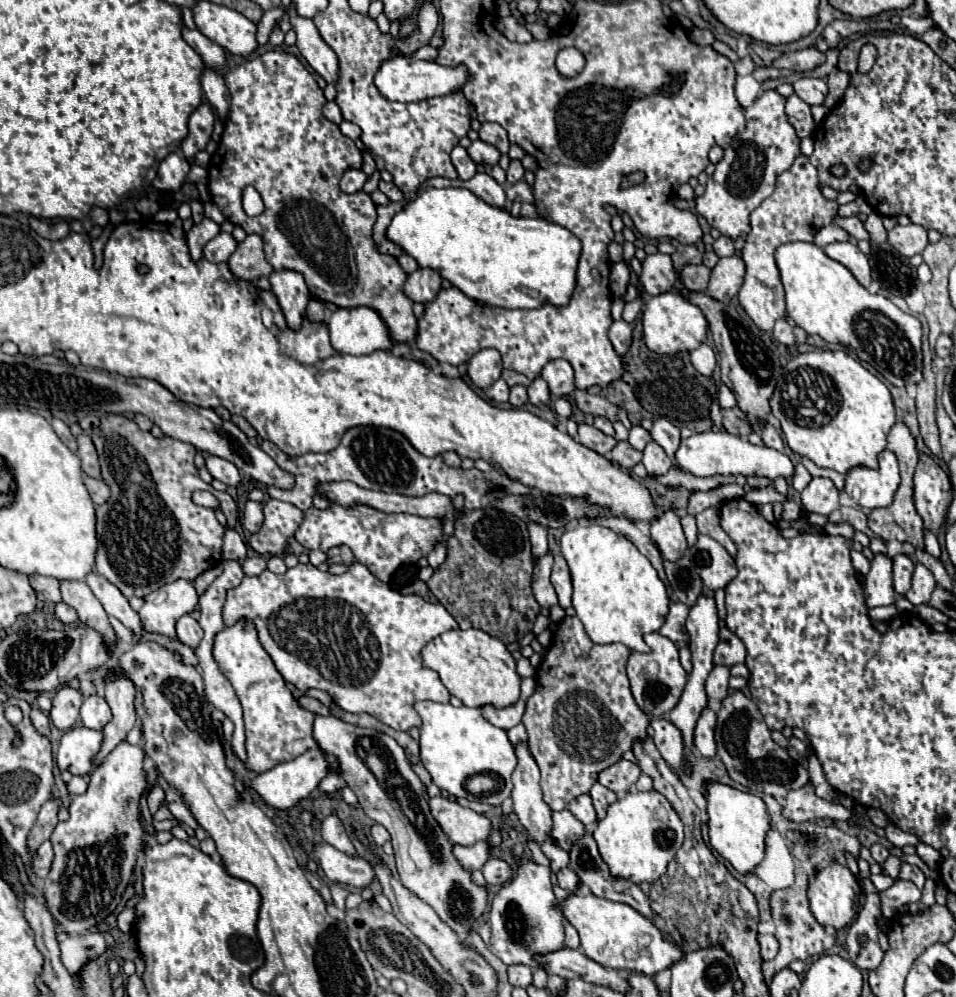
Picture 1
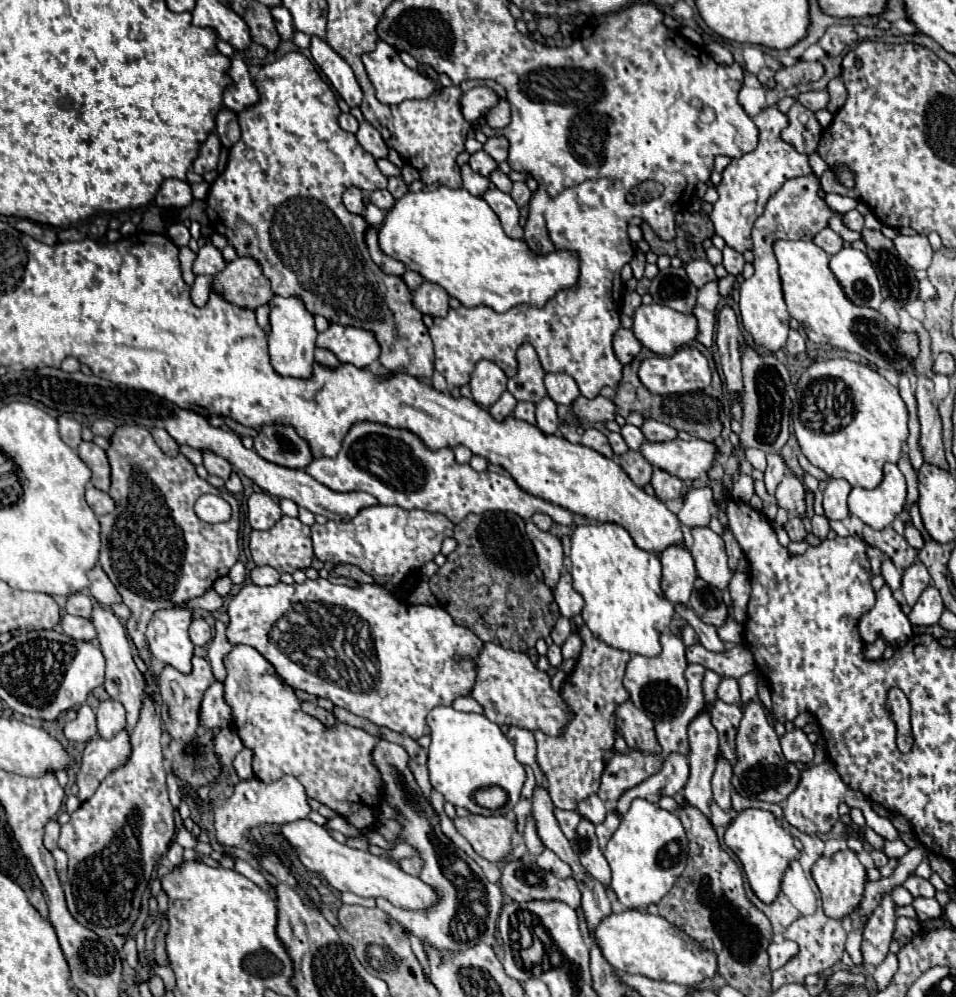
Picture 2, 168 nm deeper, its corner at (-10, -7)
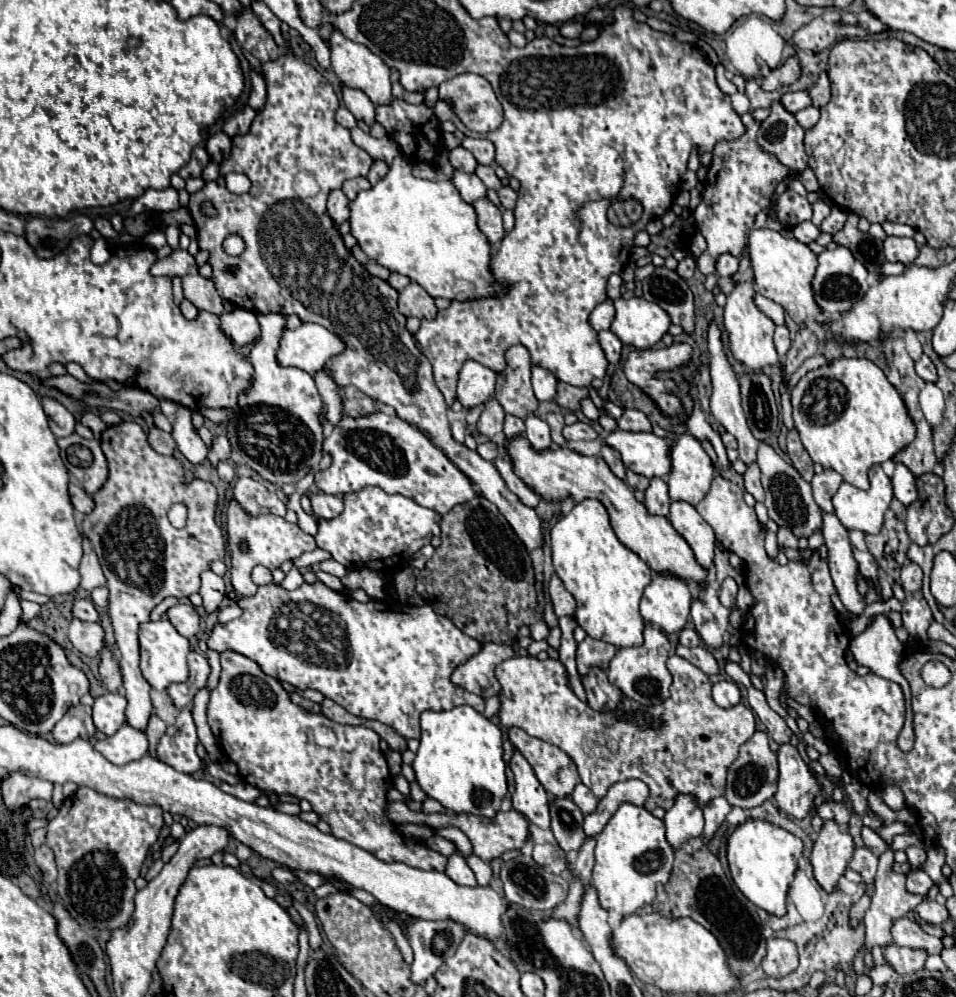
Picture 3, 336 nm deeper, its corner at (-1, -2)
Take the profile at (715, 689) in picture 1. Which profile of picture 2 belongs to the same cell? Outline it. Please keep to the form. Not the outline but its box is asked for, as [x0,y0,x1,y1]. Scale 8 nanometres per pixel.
[717,677,741,705]

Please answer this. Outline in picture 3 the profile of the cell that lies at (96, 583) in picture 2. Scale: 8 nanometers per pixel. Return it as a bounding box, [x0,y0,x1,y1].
[80,536,106,590]

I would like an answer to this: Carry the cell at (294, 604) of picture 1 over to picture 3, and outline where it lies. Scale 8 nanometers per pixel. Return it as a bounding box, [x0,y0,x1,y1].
[208,582,484,738]

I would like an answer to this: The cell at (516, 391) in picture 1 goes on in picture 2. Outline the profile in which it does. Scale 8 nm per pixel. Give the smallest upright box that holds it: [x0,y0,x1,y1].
[515,401,535,425]

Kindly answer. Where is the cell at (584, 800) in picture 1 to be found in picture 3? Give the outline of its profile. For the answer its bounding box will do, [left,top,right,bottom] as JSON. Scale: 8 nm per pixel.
[570,784,598,814]

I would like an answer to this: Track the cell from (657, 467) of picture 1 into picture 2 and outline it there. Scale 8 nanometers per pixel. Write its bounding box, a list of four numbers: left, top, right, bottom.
[651,469,683,499]

